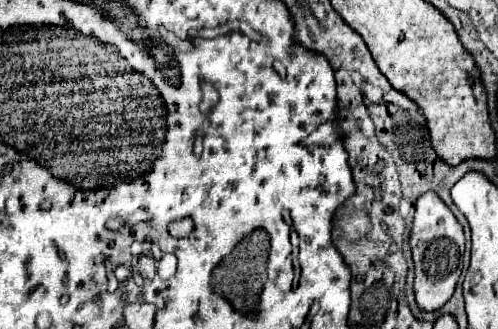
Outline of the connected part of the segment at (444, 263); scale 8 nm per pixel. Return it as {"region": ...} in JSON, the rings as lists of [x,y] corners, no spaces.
{"region":[[[428,191],[416,201],[416,215],[410,231],[410,249],[414,259],[414,299],[420,311],[438,311],[452,295],[462,273],[464,231],[454,213]]]}

